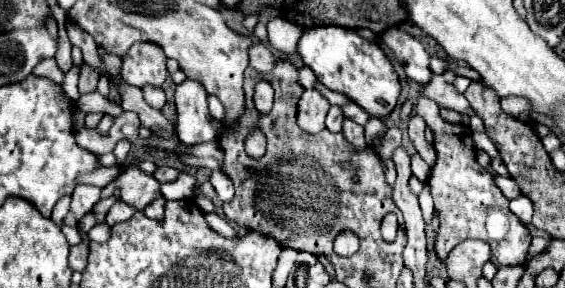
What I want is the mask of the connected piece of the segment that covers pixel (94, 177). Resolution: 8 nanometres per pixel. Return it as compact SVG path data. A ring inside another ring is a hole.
M110 166L110 168L98 168L94 172L86 172L86 174L80 174L76 178L76 184L90 184L90 186L98 186L98 188L104 188L108 186L108 182L112 178L118 176L118 166Z

